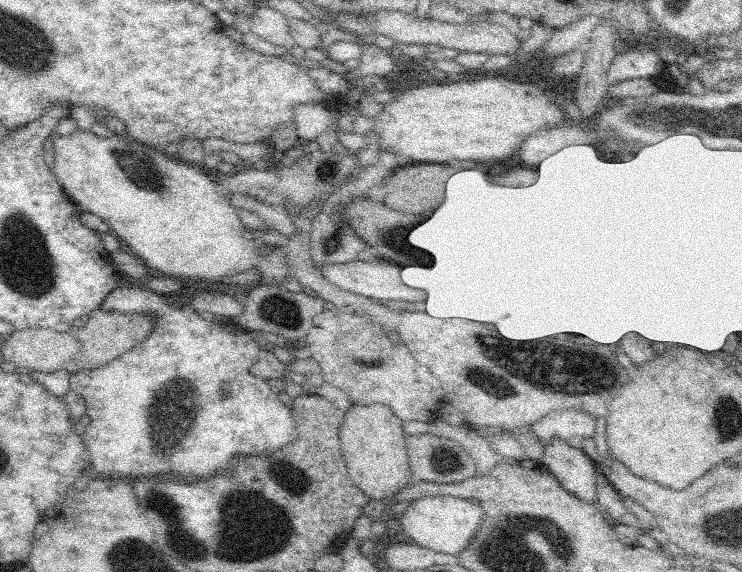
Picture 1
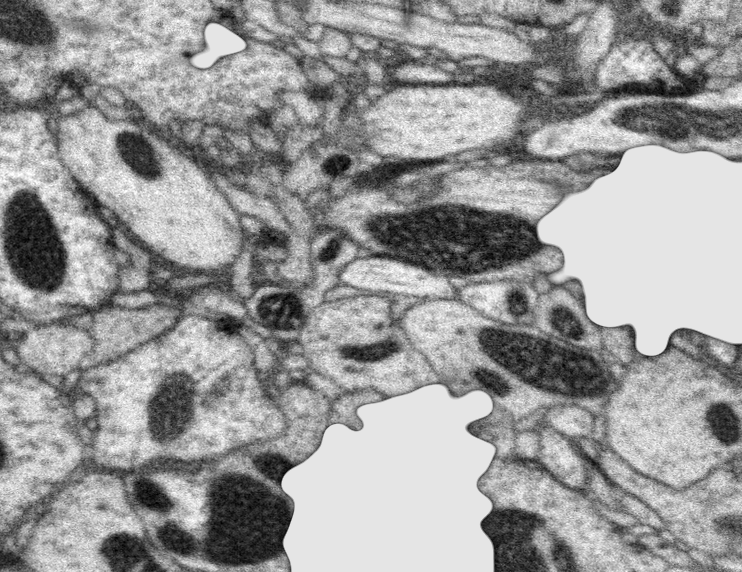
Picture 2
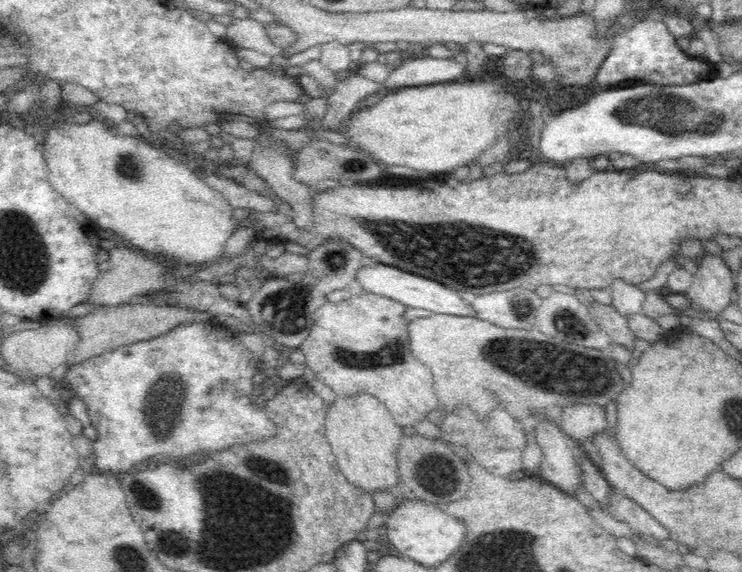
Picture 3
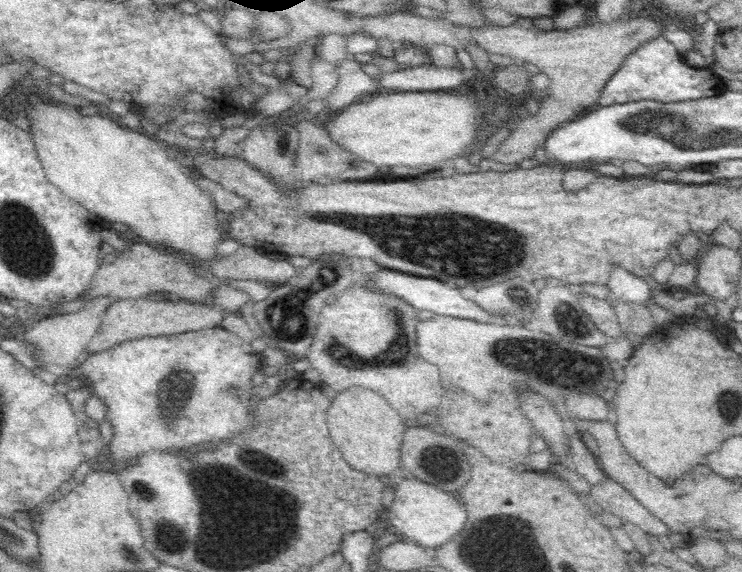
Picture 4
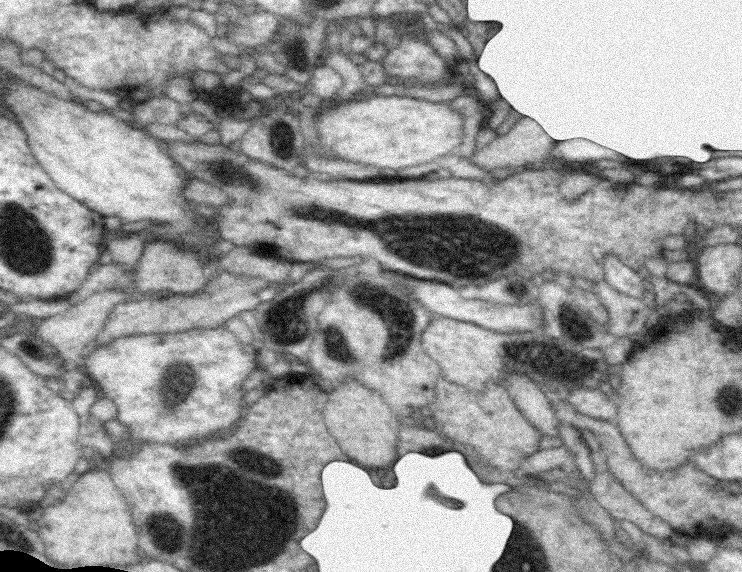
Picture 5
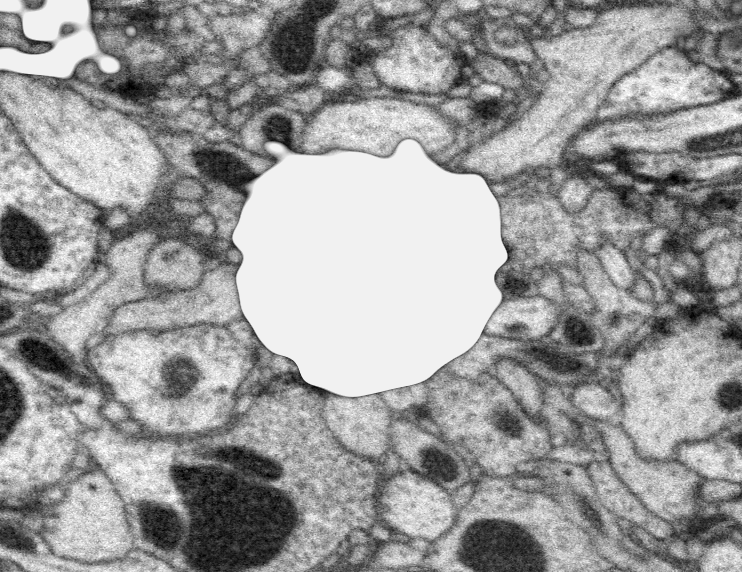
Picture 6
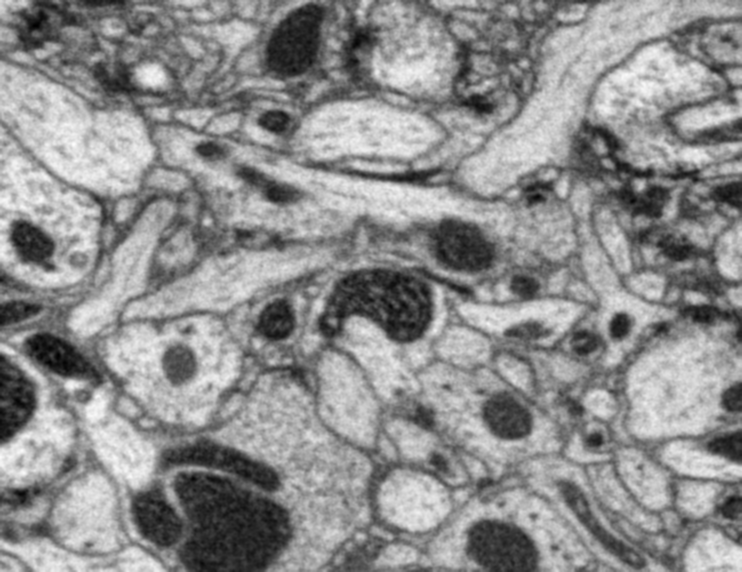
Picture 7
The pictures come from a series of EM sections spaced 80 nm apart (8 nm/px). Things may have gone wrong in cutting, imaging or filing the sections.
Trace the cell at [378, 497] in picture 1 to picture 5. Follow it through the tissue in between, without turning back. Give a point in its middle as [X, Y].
[367, 429]

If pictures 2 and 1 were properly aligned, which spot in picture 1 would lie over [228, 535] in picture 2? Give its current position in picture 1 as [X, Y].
[230, 536]

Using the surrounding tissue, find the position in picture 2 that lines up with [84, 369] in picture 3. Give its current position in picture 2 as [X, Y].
[103, 367]

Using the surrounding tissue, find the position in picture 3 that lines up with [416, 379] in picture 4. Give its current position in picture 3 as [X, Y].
[410, 379]

